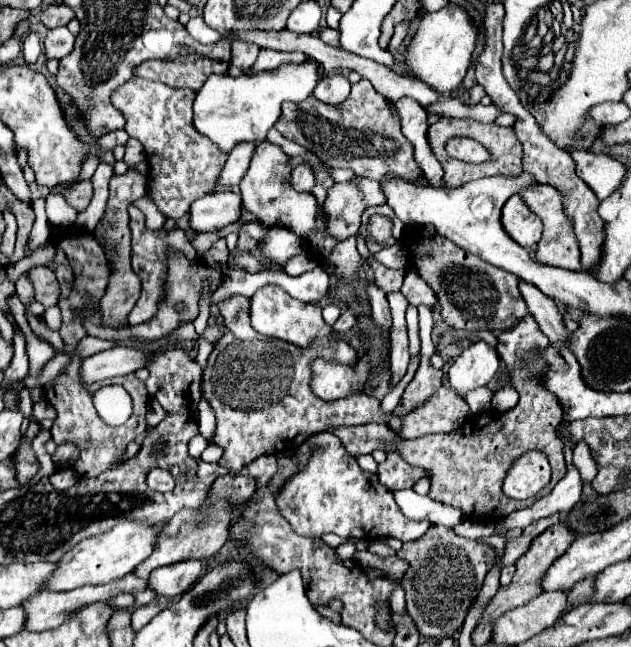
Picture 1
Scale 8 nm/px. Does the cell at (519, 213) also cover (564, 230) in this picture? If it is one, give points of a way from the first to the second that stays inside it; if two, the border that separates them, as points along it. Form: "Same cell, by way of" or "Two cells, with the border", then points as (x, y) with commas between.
Two cells, with the border (520, 194), (524, 203), (530, 208), (530, 211), (533, 211), (541, 219), (543, 225), (542, 239), (538, 241), (537, 246), (533, 249)

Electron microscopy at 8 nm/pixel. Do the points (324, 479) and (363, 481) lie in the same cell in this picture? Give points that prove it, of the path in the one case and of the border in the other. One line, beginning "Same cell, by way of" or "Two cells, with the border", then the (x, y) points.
Same cell, by way of (341, 489)

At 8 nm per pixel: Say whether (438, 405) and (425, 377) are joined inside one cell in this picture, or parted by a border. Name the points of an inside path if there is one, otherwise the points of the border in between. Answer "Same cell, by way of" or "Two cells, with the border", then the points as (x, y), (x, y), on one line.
Two cells, with the border (403, 423), (403, 416), (408, 415), (410, 411), (415, 411), (415, 408), (432, 399), (438, 392), (438, 389), (443, 387), (444, 383)

